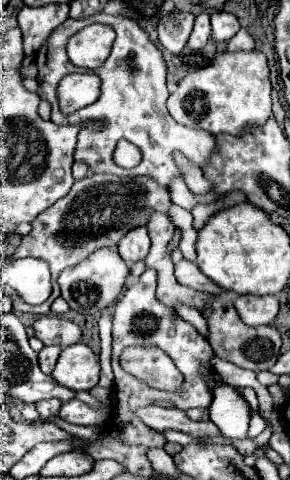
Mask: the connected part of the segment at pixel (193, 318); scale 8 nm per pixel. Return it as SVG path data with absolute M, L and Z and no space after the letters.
M178 303L176 305L176 311L182 319L195 326L195 328L197 328L197 331L204 338L207 338L208 334L207 321L203 318L203 316L201 315L201 313L199 313L198 310L190 306Z

